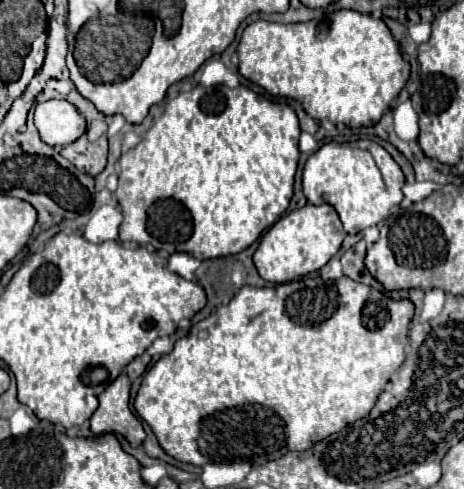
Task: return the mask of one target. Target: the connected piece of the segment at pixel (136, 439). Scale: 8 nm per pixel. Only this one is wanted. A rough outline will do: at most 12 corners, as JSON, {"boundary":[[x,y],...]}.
{"boundary":[[126,373],[106,387],[90,431],[122,435],[130,447],[146,433],[128,407]]}

